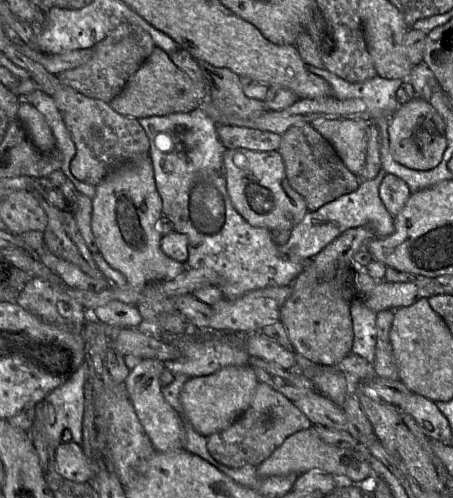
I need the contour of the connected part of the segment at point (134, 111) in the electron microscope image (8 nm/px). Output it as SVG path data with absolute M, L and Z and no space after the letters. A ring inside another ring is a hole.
M155 46L151 55L129 79L123 90L108 104L115 112L138 120L150 116L192 111L207 100L207 96L206 79L203 84L196 83L178 68L161 48Z

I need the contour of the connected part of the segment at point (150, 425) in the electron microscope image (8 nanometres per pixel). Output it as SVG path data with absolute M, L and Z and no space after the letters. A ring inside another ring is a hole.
M154 358L142 359L138 365L130 369L129 375L123 382L128 398L157 452L168 452L182 448L185 434L183 419L167 403L162 394L160 376L165 368L166 363L161 360Z

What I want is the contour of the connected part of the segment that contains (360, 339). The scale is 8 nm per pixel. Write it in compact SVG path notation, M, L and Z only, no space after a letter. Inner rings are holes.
M358 296L358 298L354 298L351 303L351 317L354 334L352 352L373 364L376 351L377 312L364 304L364 298L365 297Z

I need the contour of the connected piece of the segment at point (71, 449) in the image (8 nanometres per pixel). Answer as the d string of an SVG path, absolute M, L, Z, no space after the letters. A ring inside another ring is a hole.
M73 442L61 443L55 451L58 472L74 482L90 482L93 476L91 465L82 447Z

